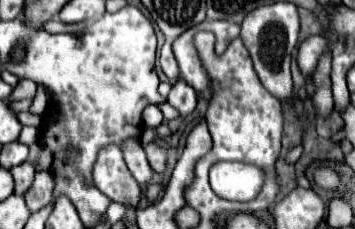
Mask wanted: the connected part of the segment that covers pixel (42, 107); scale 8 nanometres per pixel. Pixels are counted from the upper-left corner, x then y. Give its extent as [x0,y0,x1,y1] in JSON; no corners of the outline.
[29,84,48,115]

